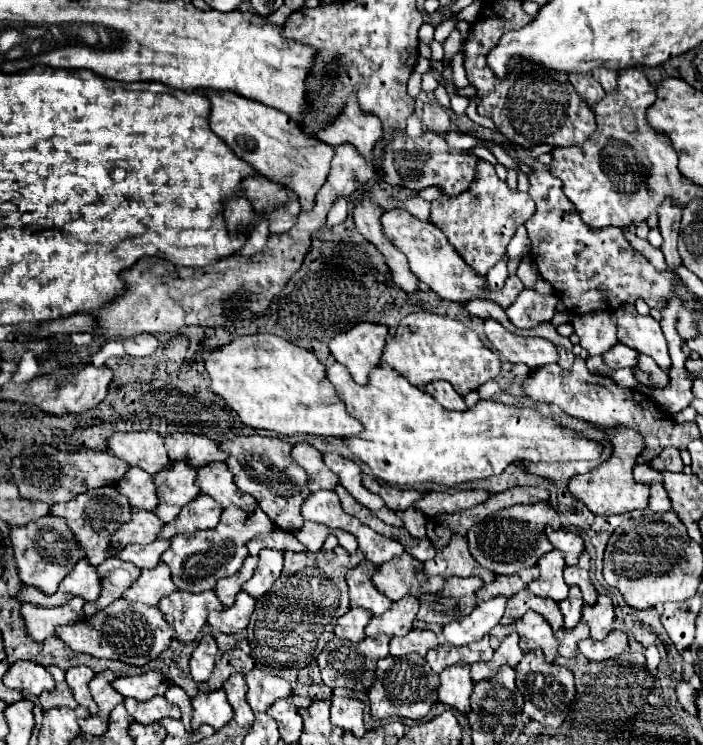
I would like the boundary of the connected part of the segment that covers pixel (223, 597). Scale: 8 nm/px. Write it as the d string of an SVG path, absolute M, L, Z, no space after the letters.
M248 556L246 562L244 562L244 566L234 576L228 576L228 578L218 580L214 592L220 598L220 602L222 602L224 608L230 608L234 604L236 594L242 590L242 584L252 578L256 566L258 566L258 556Z

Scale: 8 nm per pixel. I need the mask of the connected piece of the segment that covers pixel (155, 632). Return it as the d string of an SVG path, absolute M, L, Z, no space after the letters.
M116 600L106 610L98 612L92 618L92 622L84 620L76 624L58 626L56 636L76 652L84 652L96 658L114 658L132 666L144 666L170 646L174 632L170 632L170 626L162 620L162 612L156 606L130 604L126 600Z

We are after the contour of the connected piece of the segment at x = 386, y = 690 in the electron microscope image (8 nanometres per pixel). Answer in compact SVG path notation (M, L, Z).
M410 654L410 656L388 656L386 660L378 662L374 686L368 690L370 698L370 712L372 718L424 718L430 708L438 702L438 674L428 666L424 656Z

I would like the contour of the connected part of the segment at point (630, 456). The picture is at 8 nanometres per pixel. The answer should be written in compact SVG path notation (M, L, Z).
M618 426L618 428L600 428L604 436L612 442L612 454L608 460L604 460L600 466L592 469L592 472L584 475L576 475L568 482L568 490L572 496L582 500L586 508L596 516L612 516L612 514L624 514L632 510L644 510L648 506L648 484L638 484L632 478L632 468L636 464L636 456L642 452L642 436L638 436L634 430Z

